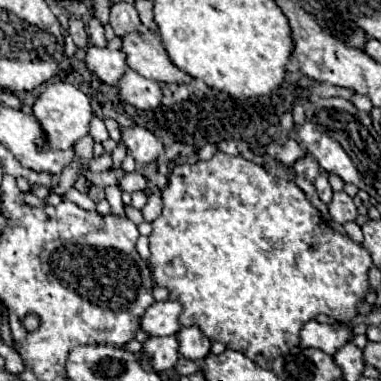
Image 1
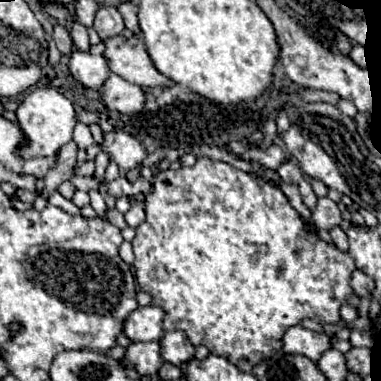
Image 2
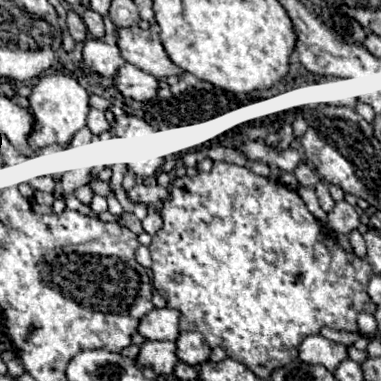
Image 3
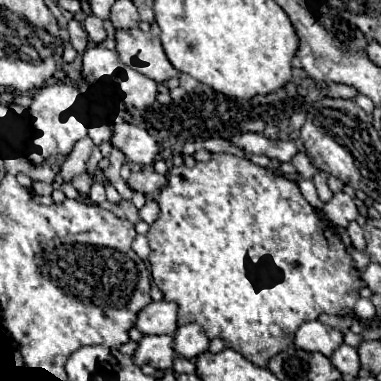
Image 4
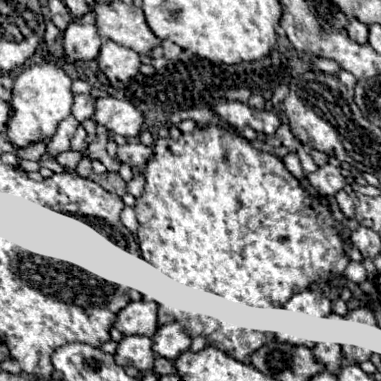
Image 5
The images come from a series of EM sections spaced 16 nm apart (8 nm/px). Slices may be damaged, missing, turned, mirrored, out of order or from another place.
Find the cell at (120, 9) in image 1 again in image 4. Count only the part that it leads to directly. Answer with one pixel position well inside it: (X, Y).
(124, 16)

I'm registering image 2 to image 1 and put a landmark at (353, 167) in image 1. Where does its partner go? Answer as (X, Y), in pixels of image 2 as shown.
(337, 172)

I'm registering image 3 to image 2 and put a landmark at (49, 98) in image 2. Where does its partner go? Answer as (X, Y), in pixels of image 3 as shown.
(63, 84)

